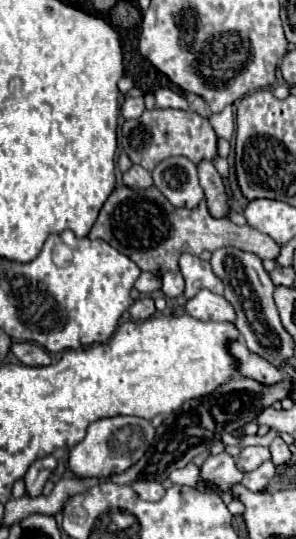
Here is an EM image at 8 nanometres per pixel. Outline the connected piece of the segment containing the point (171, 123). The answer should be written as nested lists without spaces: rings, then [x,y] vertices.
[[[144,110],[136,120],[126,120],[122,126],[122,150],[128,158],[152,172],[162,160],[170,156],[186,156],[194,164],[214,160],[218,156],[218,138],[208,118],[192,110]]]

